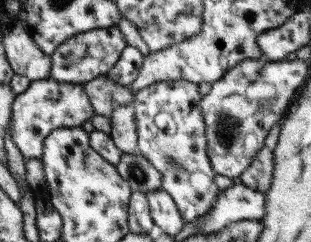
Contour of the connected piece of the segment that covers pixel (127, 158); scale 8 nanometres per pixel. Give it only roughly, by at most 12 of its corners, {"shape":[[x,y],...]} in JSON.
{"shape":[[138,151],[122,152],[114,168],[131,192],[161,187],[161,174]]}

